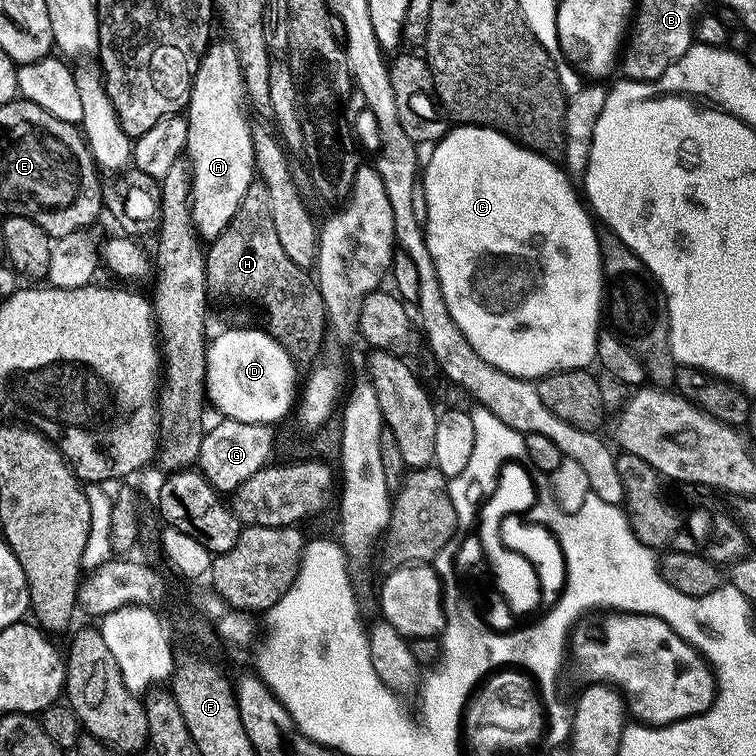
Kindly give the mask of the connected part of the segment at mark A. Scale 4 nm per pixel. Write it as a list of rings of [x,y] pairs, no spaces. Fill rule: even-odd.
[[[223,42],[224,44],[213,43],[209,47],[208,52],[204,55],[204,61],[202,66],[198,70],[198,78],[194,82],[194,90],[192,91],[192,97],[188,103],[186,109],[186,119],[189,126],[189,138],[186,151],[187,159],[191,163],[192,170],[192,218],[193,226],[196,230],[196,234],[204,242],[213,242],[223,234],[223,231],[230,226],[230,222],[234,222],[234,214],[238,214],[238,210],[242,206],[242,202],[246,198],[246,194],[250,190],[252,184],[257,183],[258,173],[256,171],[256,155],[254,154],[254,138],[252,137],[254,131],[254,125],[248,121],[248,112],[244,109],[244,102],[246,106],[246,87],[244,84],[244,71],[240,65],[240,59],[238,58],[238,50],[230,42]]]

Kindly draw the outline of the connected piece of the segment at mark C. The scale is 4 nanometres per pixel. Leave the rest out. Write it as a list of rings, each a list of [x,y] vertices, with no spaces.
[[[464,126],[459,131],[456,140],[461,148],[460,161],[444,160],[440,164],[440,169],[425,167],[422,172],[426,206],[429,207],[426,231],[430,258],[434,258],[434,266],[438,270],[438,282],[442,286],[446,306],[450,306],[450,314],[454,322],[458,322],[458,330],[462,330],[462,334],[470,338],[470,346],[474,346],[474,350],[478,350],[478,354],[482,354],[482,358],[486,358],[490,366],[498,366],[498,370],[514,378],[539,382],[544,379],[545,370],[579,372],[592,366],[588,364],[595,365],[598,357],[594,338],[601,335],[600,316],[602,320],[602,309],[606,304],[604,259],[600,253],[602,236],[601,233],[596,233],[597,221],[590,215],[577,185],[569,179],[568,173],[559,163],[547,160],[545,156],[539,156],[536,152],[531,152],[529,148],[517,144],[515,140],[503,136],[502,133],[492,128]]]

